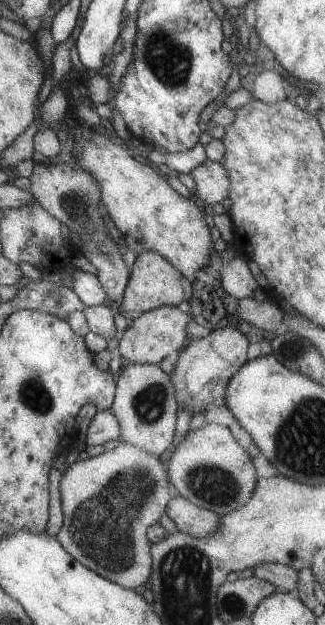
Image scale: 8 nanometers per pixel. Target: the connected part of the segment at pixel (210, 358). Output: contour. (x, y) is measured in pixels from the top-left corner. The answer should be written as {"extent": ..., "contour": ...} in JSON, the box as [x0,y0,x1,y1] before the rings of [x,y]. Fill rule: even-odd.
{"extent":[169,327,250,415],"contour":[[[224,327],[212,330],[208,335],[188,341],[185,348],[181,351],[178,357],[176,366],[169,375],[175,389],[175,398],[179,409],[188,410],[194,415],[197,412],[206,412],[210,405],[214,404],[216,407],[226,407],[225,395],[228,381],[230,378],[250,359],[247,357],[249,350],[248,339],[238,329],[232,327]]]}

